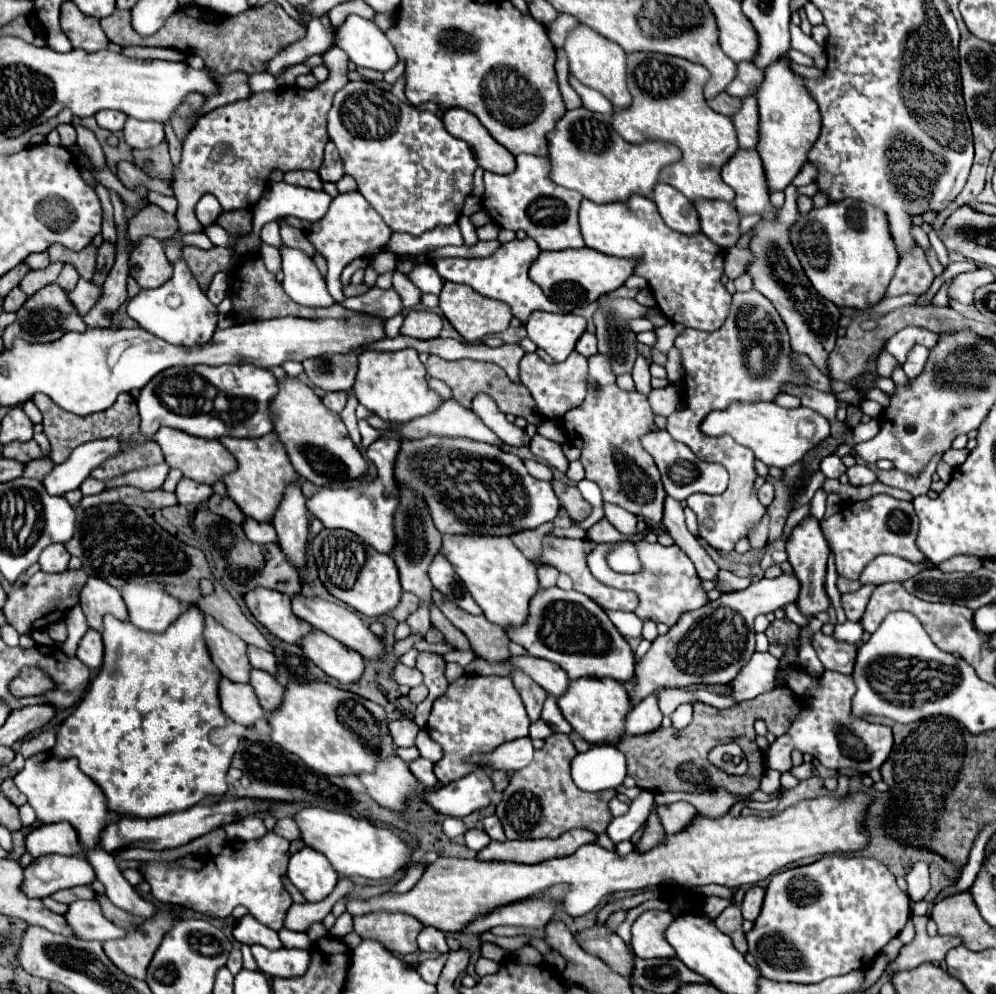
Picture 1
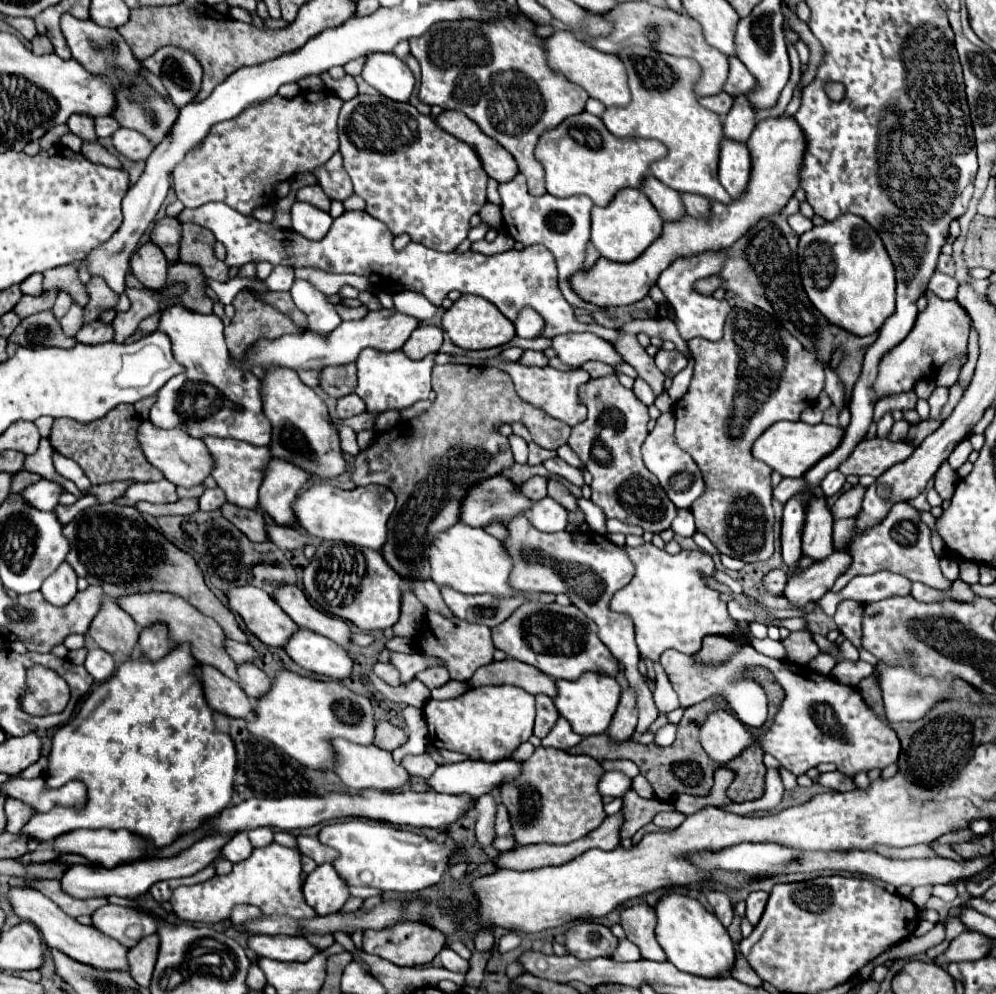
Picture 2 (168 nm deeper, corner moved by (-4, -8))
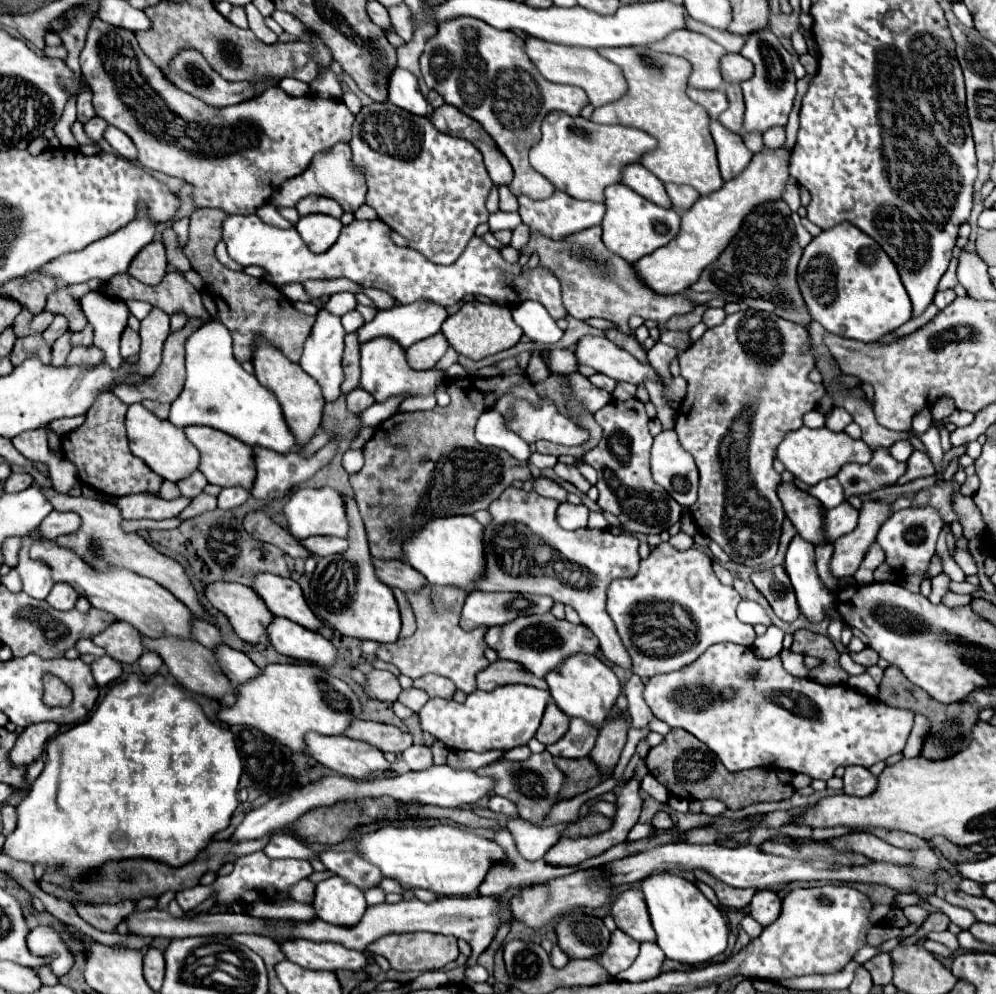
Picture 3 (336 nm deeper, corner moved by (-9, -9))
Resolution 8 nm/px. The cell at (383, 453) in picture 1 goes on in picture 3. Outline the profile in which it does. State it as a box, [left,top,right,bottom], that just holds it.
[282,487,348,539]

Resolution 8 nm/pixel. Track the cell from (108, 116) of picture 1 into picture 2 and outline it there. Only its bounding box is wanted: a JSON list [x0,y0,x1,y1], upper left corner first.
[95,116,121,138]

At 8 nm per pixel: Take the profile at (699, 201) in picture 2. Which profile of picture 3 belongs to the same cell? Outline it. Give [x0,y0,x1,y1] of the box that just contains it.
[664,183,700,209]

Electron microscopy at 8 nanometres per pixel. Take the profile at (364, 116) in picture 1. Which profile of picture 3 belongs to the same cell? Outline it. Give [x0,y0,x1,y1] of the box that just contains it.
[350,103,494,265]

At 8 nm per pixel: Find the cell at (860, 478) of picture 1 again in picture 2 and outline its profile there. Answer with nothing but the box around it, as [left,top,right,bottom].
[831,484,865,518]

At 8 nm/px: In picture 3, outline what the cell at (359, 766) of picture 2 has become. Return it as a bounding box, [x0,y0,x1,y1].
[304,733,390,779]

